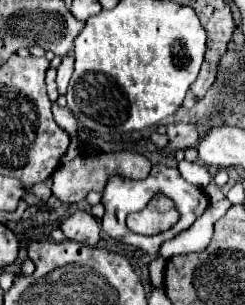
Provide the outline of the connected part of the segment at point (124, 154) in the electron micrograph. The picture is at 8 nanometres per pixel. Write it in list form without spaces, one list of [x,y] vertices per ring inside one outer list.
[[[98,151],[96,155],[80,155],[68,163],[64,163],[56,175],[52,175],[52,193],[64,201],[64,203],[78,203],[86,199],[90,191],[102,191],[104,183],[112,175],[128,177],[128,179],[140,179],[150,173],[150,161],[134,151]]]

